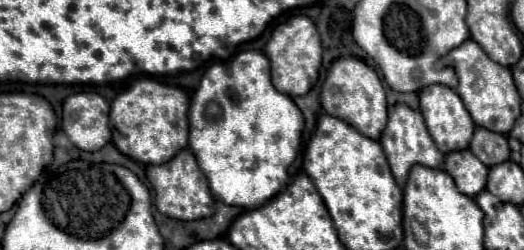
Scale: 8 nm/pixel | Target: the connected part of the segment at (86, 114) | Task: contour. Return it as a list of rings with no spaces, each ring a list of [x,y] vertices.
[[[77,92],[65,100],[61,124],[63,124],[65,134],[77,148],[95,152],[111,140],[111,128],[109,128],[107,114],[109,114],[109,102],[103,96],[99,96],[97,92]]]

